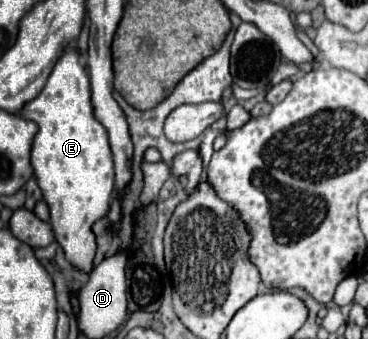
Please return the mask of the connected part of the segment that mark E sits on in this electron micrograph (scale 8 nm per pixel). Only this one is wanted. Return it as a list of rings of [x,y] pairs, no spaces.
[[[69,48],[57,60],[45,88],[19,110],[19,116],[33,120],[39,126],[33,138],[31,166],[43,192],[43,200],[49,206],[49,224],[55,240],[63,248],[65,258],[89,274],[93,270],[97,250],[97,240],[91,226],[109,210],[115,174],[107,132],[93,118],[89,76],[81,64],[81,54],[77,48]]]

